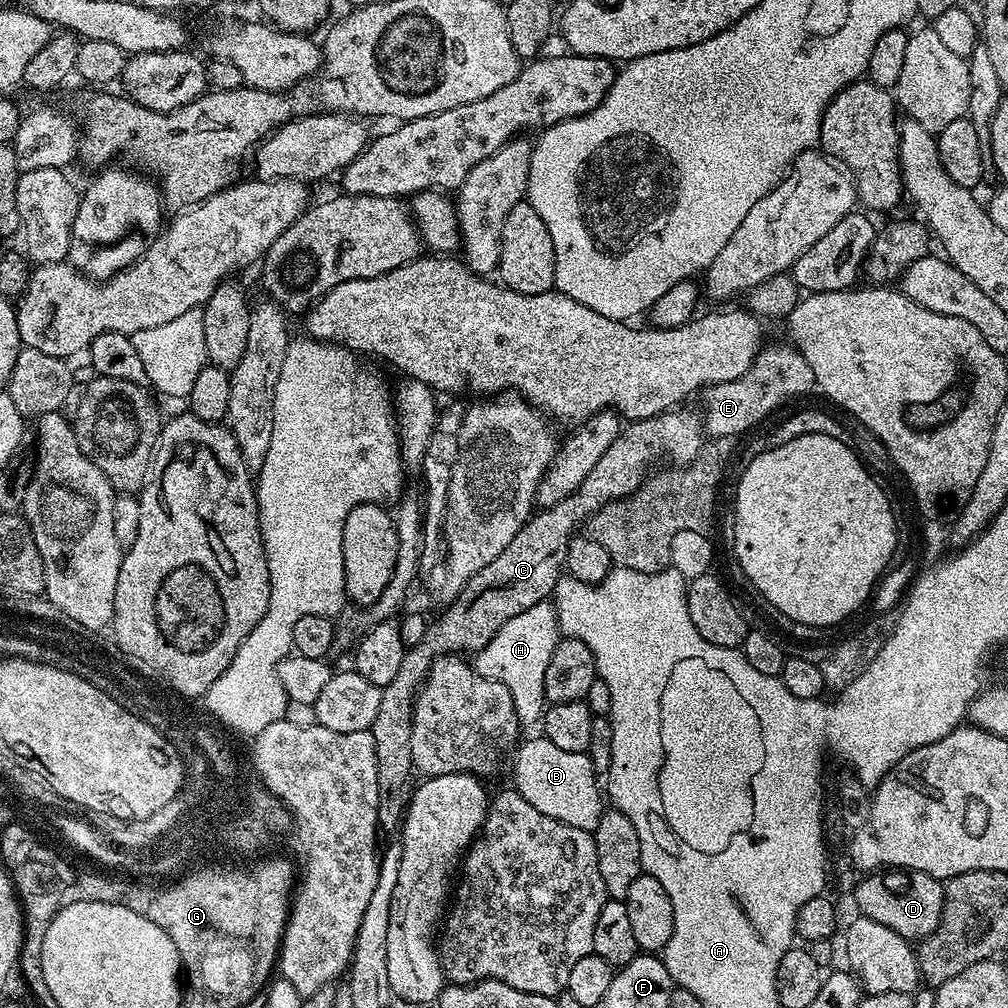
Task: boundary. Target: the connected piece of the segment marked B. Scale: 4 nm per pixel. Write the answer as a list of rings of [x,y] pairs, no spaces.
[[[547,738],[539,739],[525,739],[515,749],[516,761],[512,764],[512,780],[516,783],[513,784],[514,790],[522,794],[522,798],[526,798],[530,806],[534,806],[534,810],[542,810],[546,818],[554,818],[578,830],[595,833],[600,816],[606,810],[606,804],[602,799],[601,785],[600,788],[596,785],[598,773],[594,770],[590,758],[583,752],[558,750],[558,746],[554,746],[554,742]]]

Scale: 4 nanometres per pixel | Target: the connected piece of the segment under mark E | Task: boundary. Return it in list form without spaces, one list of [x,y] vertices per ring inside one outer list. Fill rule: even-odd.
[[[765,343],[742,378],[734,378],[734,382],[709,384],[703,389],[702,428],[707,435],[709,432],[712,436],[740,436],[750,431],[755,424],[762,423],[784,399],[792,400],[795,396],[817,391],[810,362],[806,362],[806,358],[802,358],[802,354],[791,343],[783,343]]]

